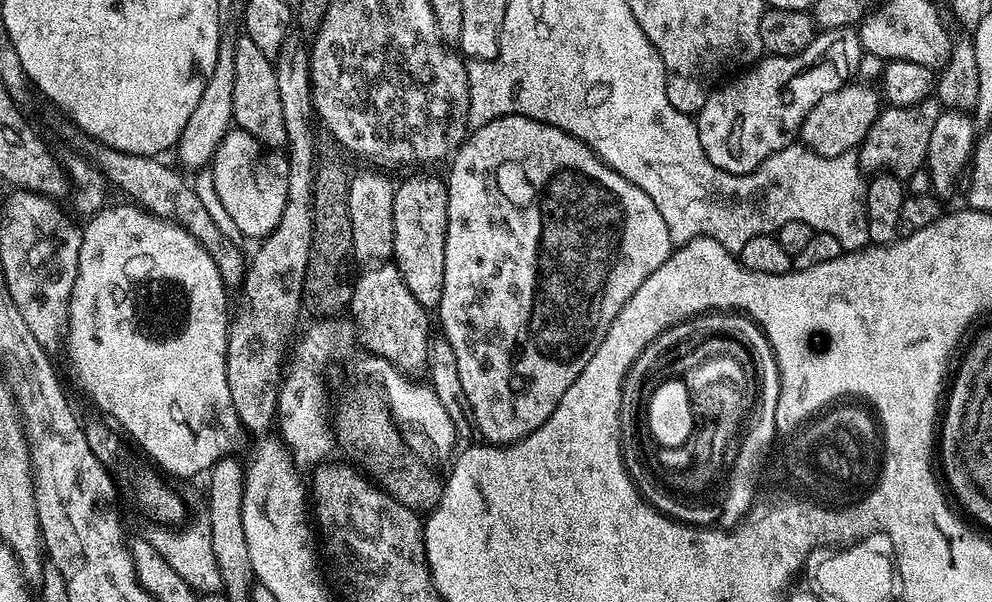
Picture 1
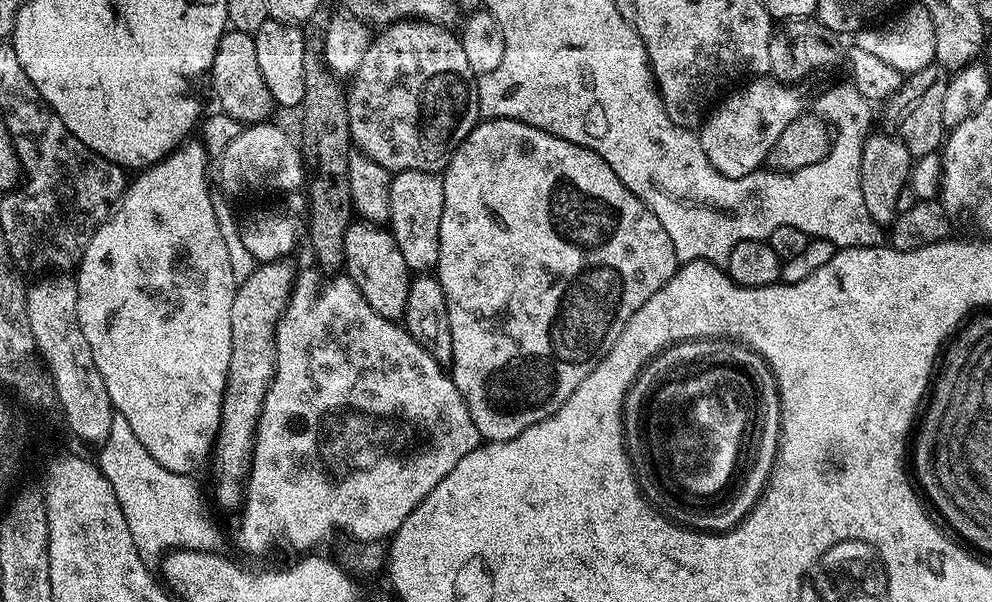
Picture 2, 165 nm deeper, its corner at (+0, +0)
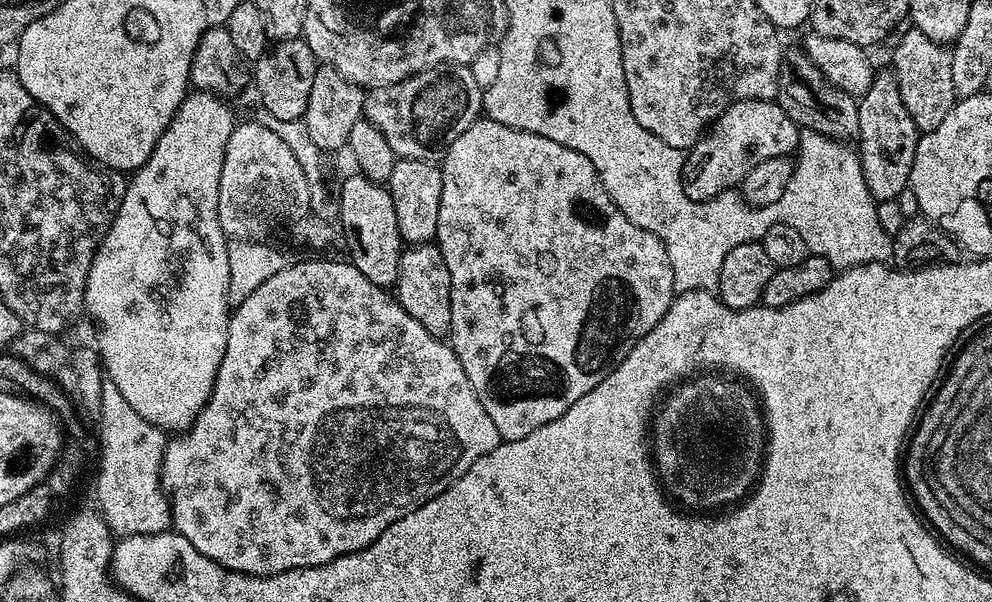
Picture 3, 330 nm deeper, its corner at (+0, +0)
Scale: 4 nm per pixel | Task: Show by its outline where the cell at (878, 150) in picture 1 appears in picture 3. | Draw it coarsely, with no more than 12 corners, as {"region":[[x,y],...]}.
{"region":[[909,27],[892,52],[917,133],[956,105],[952,54]]}

